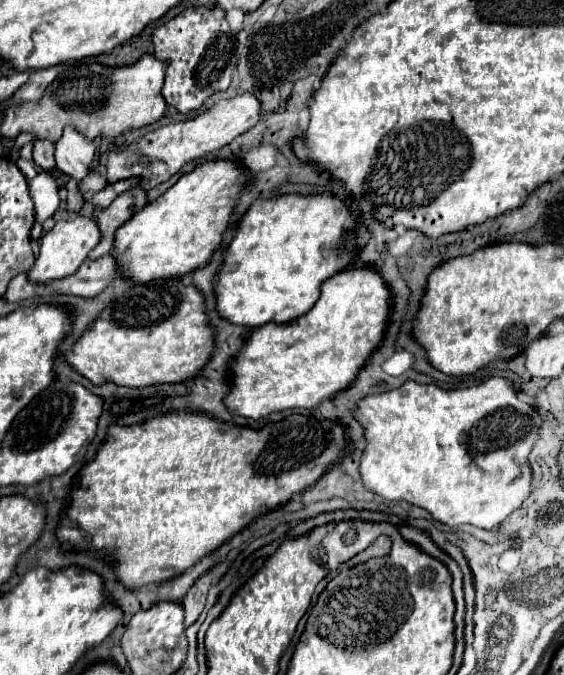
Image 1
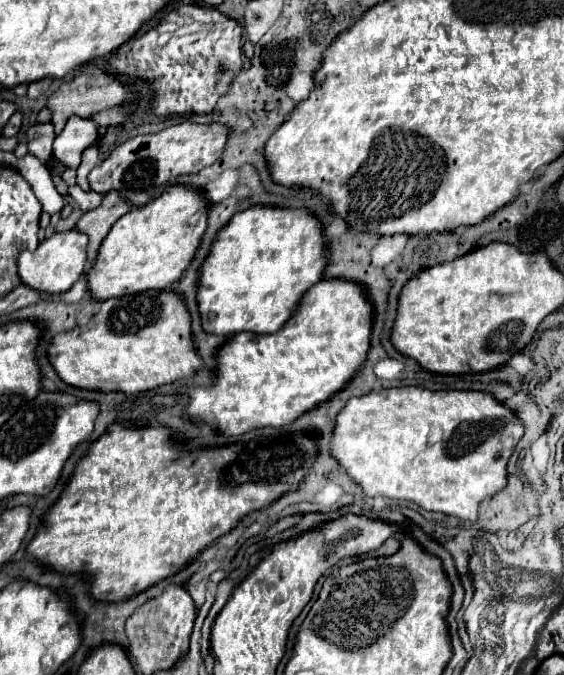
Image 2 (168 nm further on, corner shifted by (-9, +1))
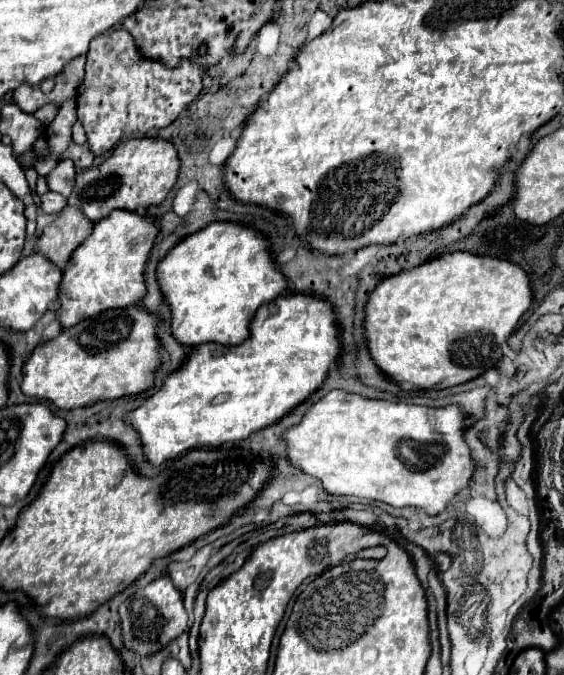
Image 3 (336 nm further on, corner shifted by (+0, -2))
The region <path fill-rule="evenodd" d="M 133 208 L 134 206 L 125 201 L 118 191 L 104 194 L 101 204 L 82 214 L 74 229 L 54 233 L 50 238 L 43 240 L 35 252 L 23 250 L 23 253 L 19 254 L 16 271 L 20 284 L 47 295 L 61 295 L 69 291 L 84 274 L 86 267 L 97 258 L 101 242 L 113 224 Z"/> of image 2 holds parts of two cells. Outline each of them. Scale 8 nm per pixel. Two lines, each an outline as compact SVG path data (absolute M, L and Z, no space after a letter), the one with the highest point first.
M111 191L104 194L101 204L89 212L82 214L74 229L87 235L87 260L93 263L100 251L101 242L113 227L113 224L132 210L134 206L125 201L120 192Z
M71 229L54 233L50 238L46 238L35 252L23 250L23 253L18 256L16 270L20 284L36 290L37 293L47 295L61 295L69 291L89 265L87 243L87 235Z

